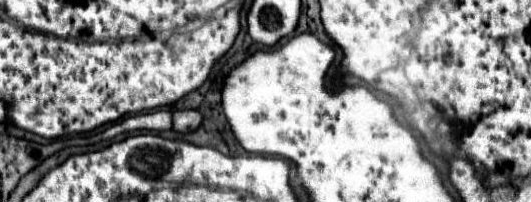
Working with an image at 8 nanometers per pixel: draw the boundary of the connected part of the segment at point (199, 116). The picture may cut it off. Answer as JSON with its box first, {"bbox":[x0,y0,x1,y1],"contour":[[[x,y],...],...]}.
{"bbox":[173,110,203,132],"contour":[[[177,110],[173,112],[173,128],[179,132],[197,130],[203,122],[203,112],[199,110]]]}

